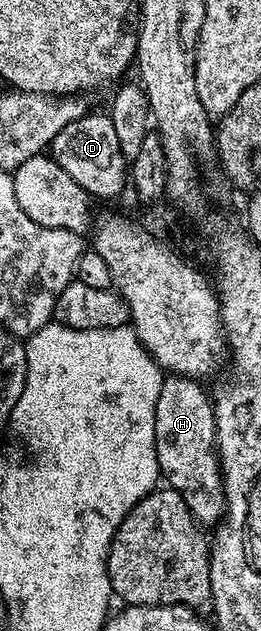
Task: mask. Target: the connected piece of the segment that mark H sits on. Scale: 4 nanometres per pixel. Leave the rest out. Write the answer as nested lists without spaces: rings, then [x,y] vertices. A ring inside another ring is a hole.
[[[169,374],[165,378],[154,417],[156,456],[163,482],[184,498],[197,523],[216,525],[226,510],[224,480],[216,449],[214,403],[200,387],[203,386],[197,380],[185,379],[183,375]]]

